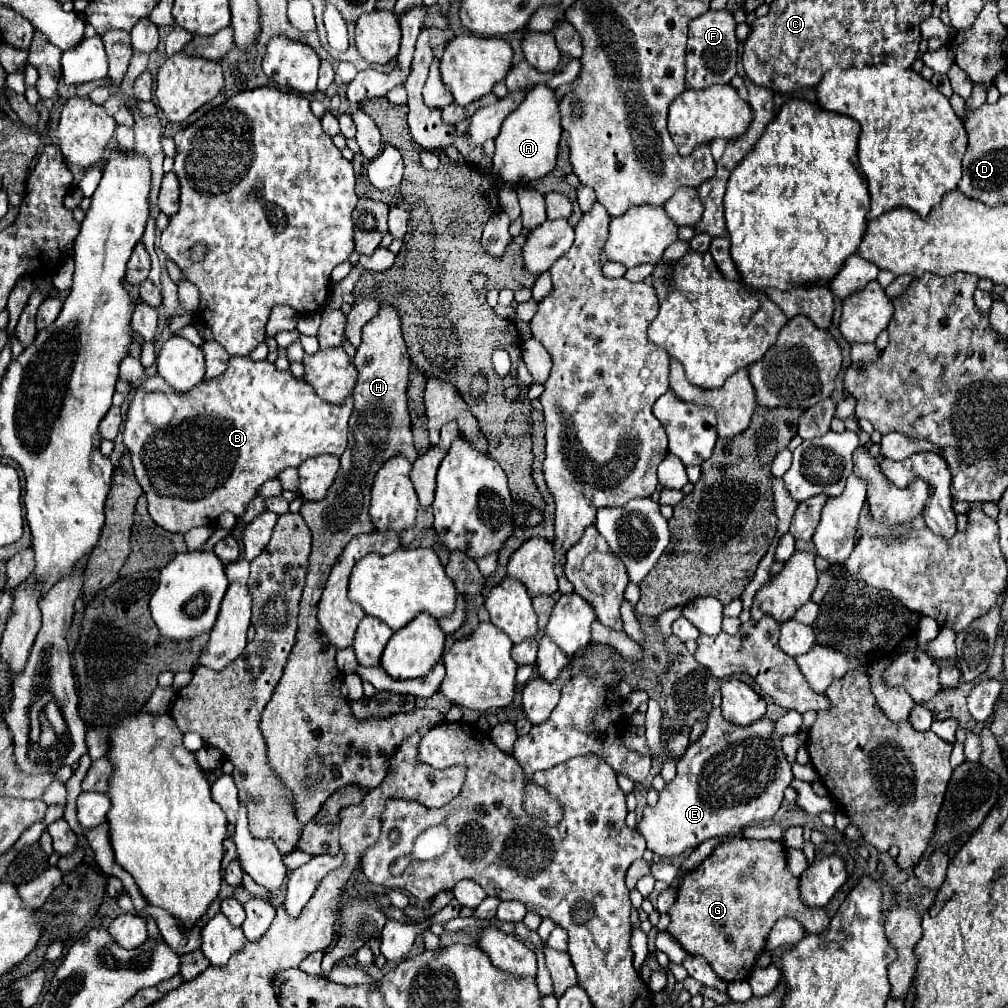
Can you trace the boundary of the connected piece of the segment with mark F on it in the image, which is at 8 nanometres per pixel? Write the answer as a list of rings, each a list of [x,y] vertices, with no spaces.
[[[708,11],[702,17],[696,17],[690,23],[688,47],[686,47],[686,83],[692,89],[704,89],[714,83],[730,83],[736,75],[738,61],[738,39],[736,39],[736,21],[730,11]]]

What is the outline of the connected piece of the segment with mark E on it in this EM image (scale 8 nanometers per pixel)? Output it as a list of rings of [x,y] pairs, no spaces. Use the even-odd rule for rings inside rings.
[[[712,709],[708,715],[706,733],[692,743],[684,757],[678,761],[678,773],[674,781],[670,781],[662,791],[660,799],[654,807],[644,807],[642,821],[638,823],[638,831],[648,843],[648,849],[660,857],[678,857],[688,849],[696,849],[700,843],[714,837],[728,837],[744,831],[748,825],[764,825],[774,819],[778,813],[784,789],[792,781],[792,769],[782,753],[782,737],[776,735],[774,723],[764,717],[746,727],[734,727],[724,721],[720,709]]]

